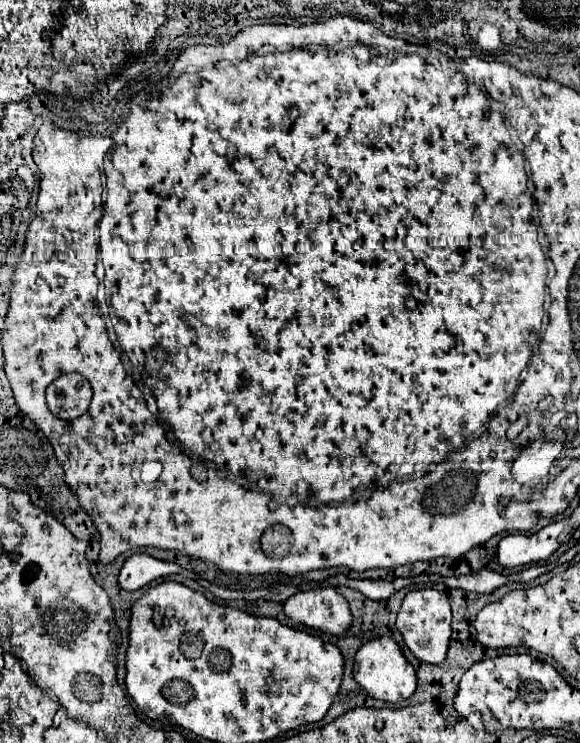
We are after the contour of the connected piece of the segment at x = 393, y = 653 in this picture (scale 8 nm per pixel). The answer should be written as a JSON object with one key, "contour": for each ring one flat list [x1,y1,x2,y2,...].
{"contour":[[391,637,371,639,359,647,355,655,355,665,353,665,353,677,367,691,369,697,387,701,387,703,399,703,409,699,417,687,415,669,407,663,399,645]]}

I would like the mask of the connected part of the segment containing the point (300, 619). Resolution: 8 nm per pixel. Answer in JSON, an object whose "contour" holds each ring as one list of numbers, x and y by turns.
{"contour":[[331,585,299,591,283,603,283,609,295,623,311,625,337,637,345,637,353,621,347,599]]}

